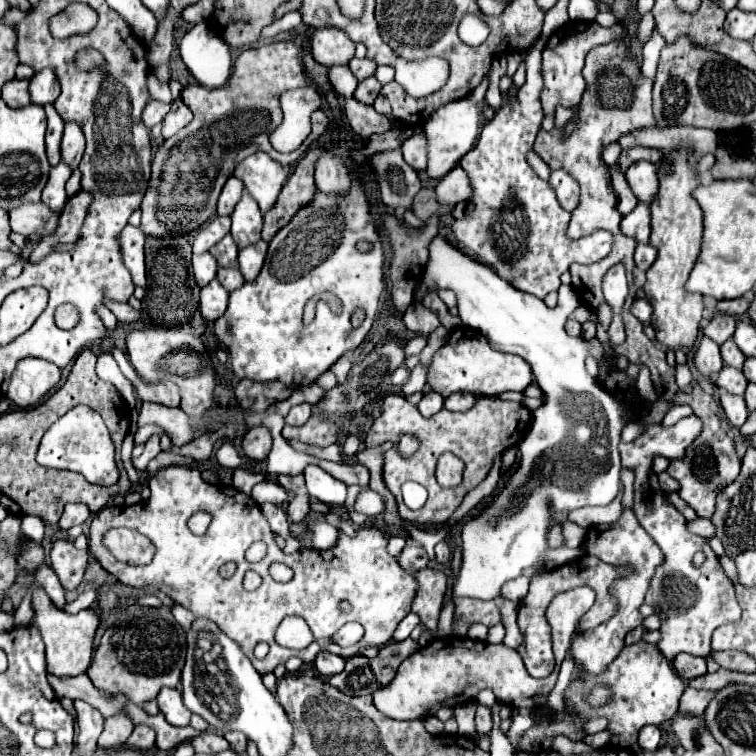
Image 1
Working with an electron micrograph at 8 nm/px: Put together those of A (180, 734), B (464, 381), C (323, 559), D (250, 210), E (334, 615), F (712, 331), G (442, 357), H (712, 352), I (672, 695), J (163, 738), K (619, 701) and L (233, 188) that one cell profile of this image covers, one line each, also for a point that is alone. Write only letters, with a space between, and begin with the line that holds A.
A J
B G
C E
D
F
H
I K
L

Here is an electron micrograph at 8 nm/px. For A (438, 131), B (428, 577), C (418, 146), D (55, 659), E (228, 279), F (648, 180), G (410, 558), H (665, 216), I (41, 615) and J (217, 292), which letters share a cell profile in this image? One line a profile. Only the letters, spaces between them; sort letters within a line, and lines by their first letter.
A
B
C
D I
E
F
G
H
J

